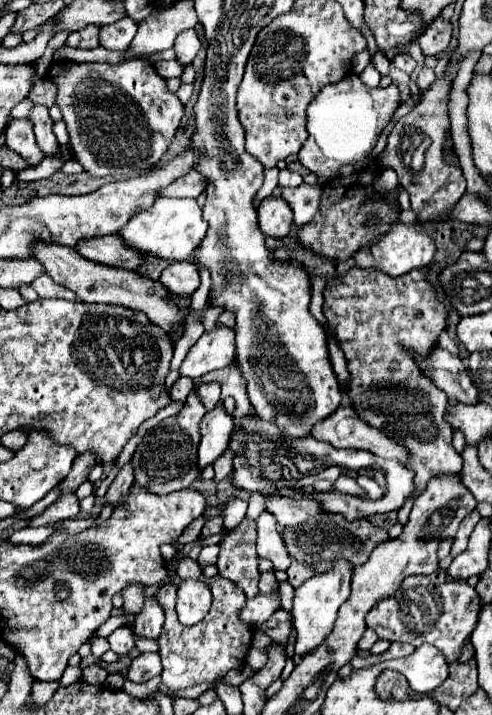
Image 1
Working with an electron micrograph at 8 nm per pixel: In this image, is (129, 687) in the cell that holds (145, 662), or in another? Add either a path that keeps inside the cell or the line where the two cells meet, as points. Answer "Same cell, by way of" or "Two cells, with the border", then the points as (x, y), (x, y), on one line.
Two cells, with the border (125, 675), (130, 681), (138, 684), (148, 682), (150, 679), (156, 676), (161, 676)

